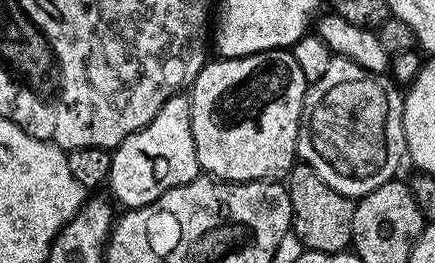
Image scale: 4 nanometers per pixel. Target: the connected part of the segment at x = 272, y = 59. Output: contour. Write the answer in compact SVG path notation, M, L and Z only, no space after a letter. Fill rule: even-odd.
M284 48L207 62L188 92L199 169L211 178L227 182L272 180L281 177L281 172L289 173L296 163L298 128L307 87L293 51Z

